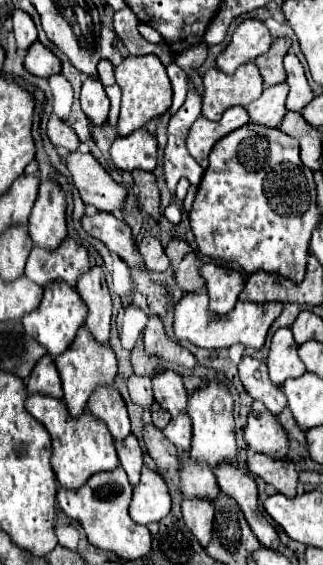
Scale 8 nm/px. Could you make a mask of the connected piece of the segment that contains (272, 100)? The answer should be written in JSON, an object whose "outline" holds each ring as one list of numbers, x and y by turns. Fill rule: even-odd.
{"outline":[[285,82,277,86,267,86,261,98,257,98,247,106,251,120,269,128,277,128,287,114,287,108,285,108,287,92,289,92,289,86]]}

